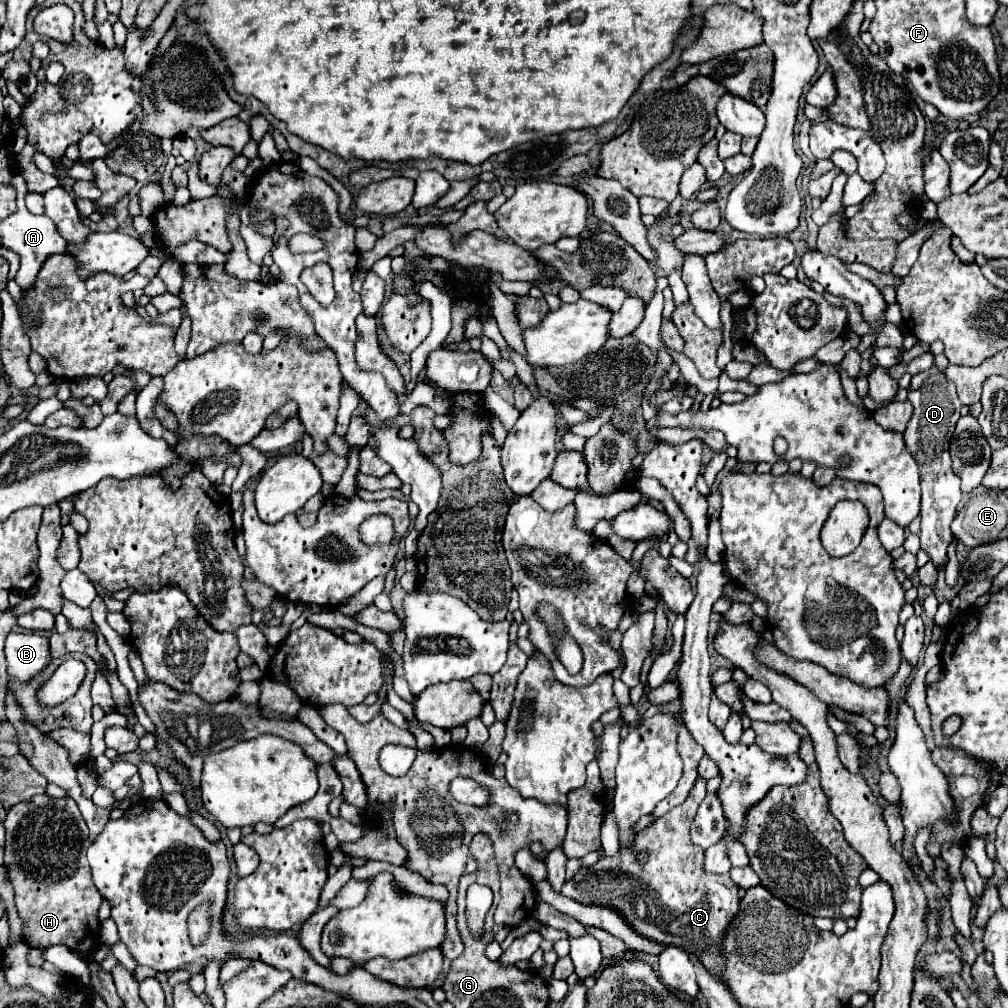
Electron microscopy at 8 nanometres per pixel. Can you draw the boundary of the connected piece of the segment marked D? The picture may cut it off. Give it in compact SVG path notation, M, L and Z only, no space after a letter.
M944 373L930 375L922 381L920 389L908 391L908 401L914 405L914 413L912 413L912 419L904 431L904 439L920 467L920 479L922 479L922 513L920 513L922 535L920 535L920 543L922 543L922 549L928 553L930 561L938 569L942 569L948 561L946 549L952 541L950 523L956 517L956 507L962 499L960 477L954 473L950 453L948 453L950 437L952 437L952 431L960 417L962 403L956 395L954 383Z

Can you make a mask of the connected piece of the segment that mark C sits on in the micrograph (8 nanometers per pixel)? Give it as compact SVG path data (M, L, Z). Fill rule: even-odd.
M698 777L688 799L680 807L674 807L668 815L660 817L658 821L654 821L636 835L632 851L620 849L614 857L606 855L592 867L580 869L574 875L574 879L568 881L568 897L584 905L600 905L618 911L638 935L644 935L646 939L652 939L654 943L660 945L682 947L684 951L692 953L714 979L720 979L724 967L724 957L720 951L724 935L728 931L728 923L738 913L738 885L730 879L730 875L704 873L704 851L690 841L690 825L704 797L706 781ZM640 853L646 853L644 863L638 859Z

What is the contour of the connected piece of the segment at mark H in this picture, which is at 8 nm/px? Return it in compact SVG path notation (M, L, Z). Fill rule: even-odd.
M34 795L32 799L8 809L4 825L6 825L4 865L8 867L8 877L16 891L18 915L26 923L30 945L48 947L60 943L82 957L90 957L90 953L100 945L100 921L96 915L102 897L92 883L92 875L86 859L86 849L90 847L88 825L82 819L76 801L70 797L56 799L48 795Z

